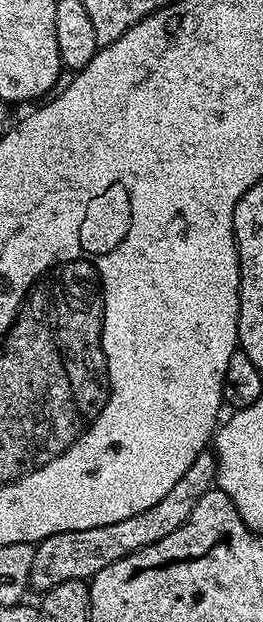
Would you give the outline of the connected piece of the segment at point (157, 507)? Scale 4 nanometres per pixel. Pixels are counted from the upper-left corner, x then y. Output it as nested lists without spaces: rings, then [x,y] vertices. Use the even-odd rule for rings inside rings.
[[[204,451],[173,483],[173,491],[161,499],[161,503],[153,503],[145,511],[137,515],[129,515],[129,519],[121,519],[121,523],[109,523],[105,527],[89,527],[85,531],[61,531],[57,535],[49,535],[44,541],[35,545],[35,558],[31,572],[30,588],[42,595],[47,590],[57,587],[57,583],[66,581],[87,581],[97,575],[109,563],[117,563],[117,559],[125,559],[138,549],[149,547],[149,543],[157,543],[157,539],[165,539],[169,531],[177,531],[185,519],[189,519],[189,511],[197,507],[197,499],[205,495],[216,484],[219,462],[216,454]]]

